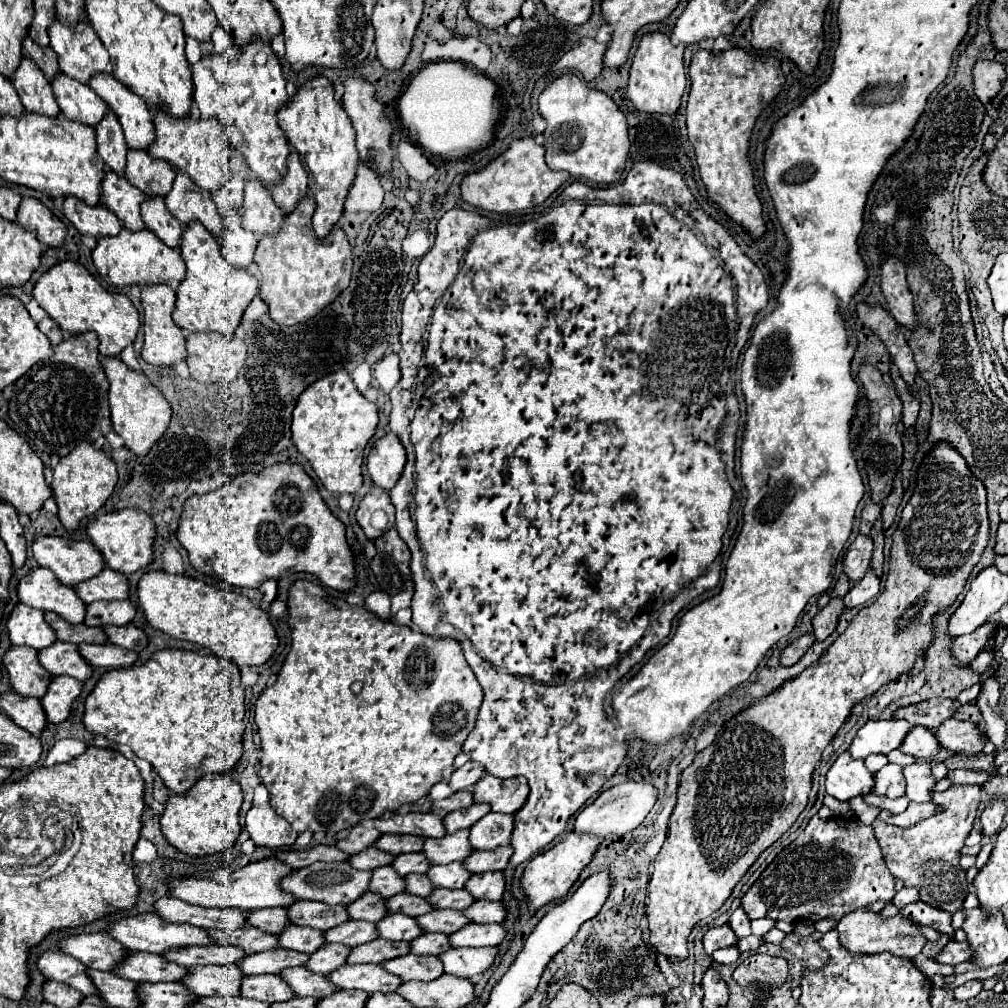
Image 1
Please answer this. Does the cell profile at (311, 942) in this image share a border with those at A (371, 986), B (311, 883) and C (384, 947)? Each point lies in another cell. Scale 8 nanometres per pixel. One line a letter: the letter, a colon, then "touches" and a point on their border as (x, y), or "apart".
A: apart
B: apart
C: apart

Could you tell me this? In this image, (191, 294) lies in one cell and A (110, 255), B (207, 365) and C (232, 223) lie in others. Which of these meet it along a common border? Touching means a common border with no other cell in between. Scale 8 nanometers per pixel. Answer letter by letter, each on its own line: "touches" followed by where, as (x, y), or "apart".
A: touches (185, 265)
B: touches (210, 330)
C: touches (227, 260)

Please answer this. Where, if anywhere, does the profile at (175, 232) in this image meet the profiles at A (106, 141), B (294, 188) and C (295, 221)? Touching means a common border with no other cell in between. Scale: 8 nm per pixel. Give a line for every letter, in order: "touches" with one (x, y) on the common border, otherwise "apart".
A: apart
B: apart
C: apart

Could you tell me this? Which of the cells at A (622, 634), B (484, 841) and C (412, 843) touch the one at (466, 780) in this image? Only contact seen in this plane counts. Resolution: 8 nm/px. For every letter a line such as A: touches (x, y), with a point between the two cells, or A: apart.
A: touches (478, 764)
B: apart
C: apart

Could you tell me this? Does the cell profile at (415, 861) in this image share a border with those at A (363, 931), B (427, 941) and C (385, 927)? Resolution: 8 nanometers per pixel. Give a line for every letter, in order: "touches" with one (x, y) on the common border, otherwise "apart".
A: apart
B: apart
C: apart

